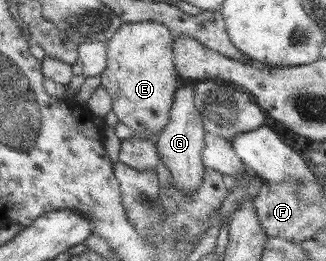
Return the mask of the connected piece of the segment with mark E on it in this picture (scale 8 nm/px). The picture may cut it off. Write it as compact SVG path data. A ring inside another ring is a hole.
M140 21L133 23L120 23L119 27L115 30L115 33L107 40L106 50L105 50L105 67L104 70L99 74L101 85L106 90L108 96L111 99L111 111L115 114L118 122L128 127L133 132L134 137L146 139L148 136L157 135L160 130L164 128L168 123L168 110L171 110L170 104L174 101L176 88L178 88L178 76L174 72L174 67L172 66L174 45L172 40L170 40L171 31L167 26L162 23L152 22L152 21Z

